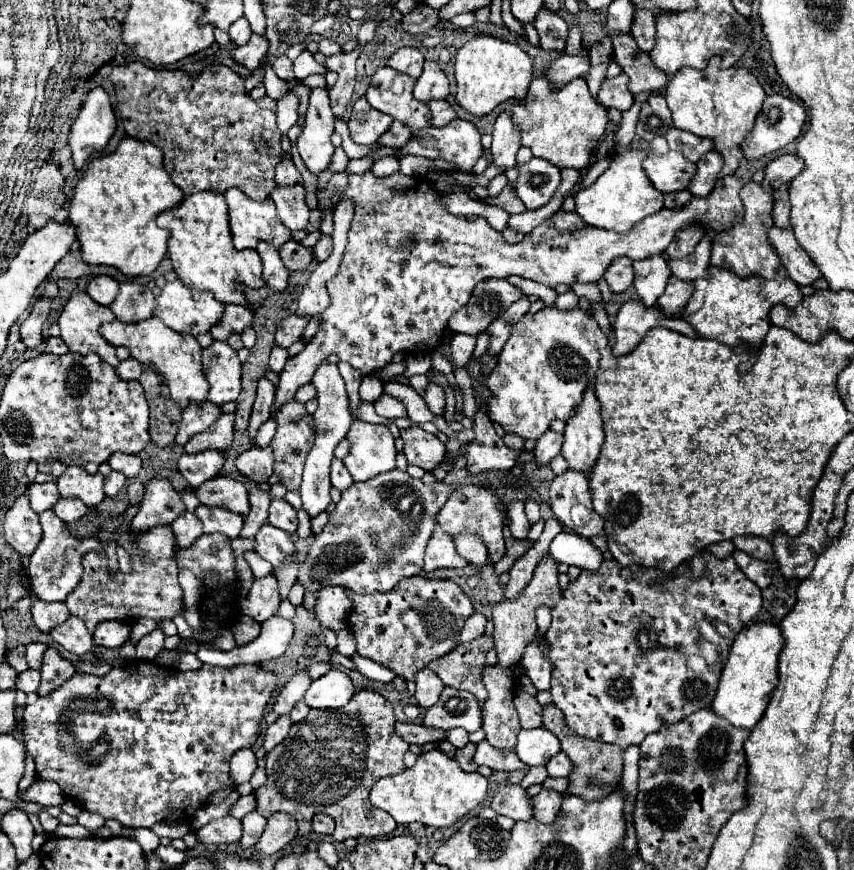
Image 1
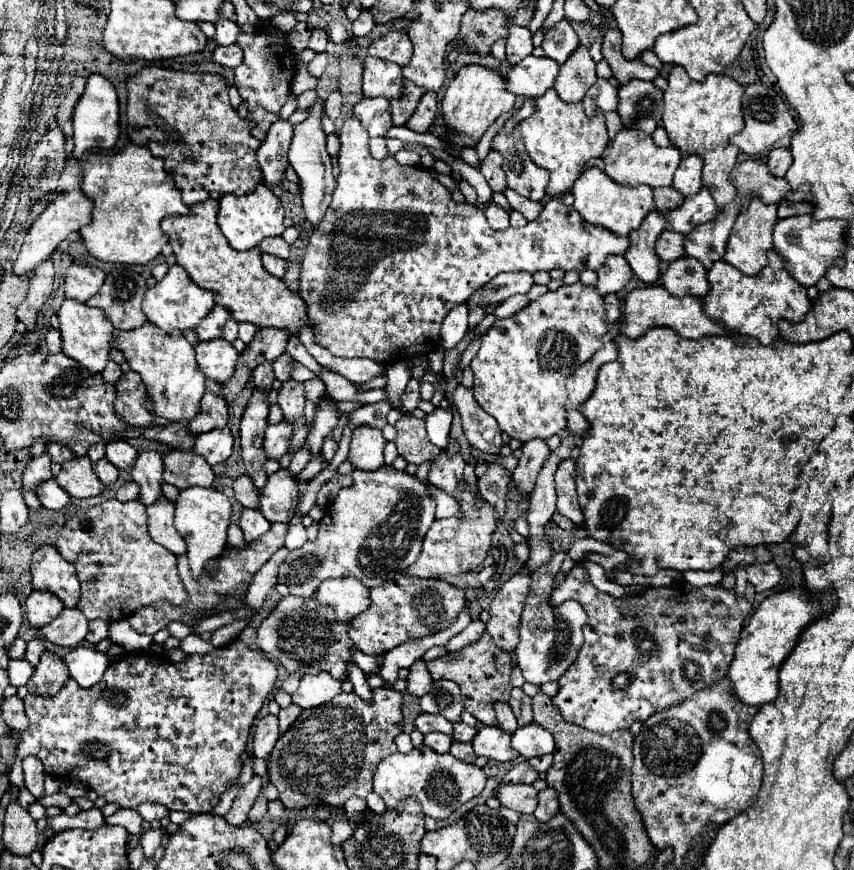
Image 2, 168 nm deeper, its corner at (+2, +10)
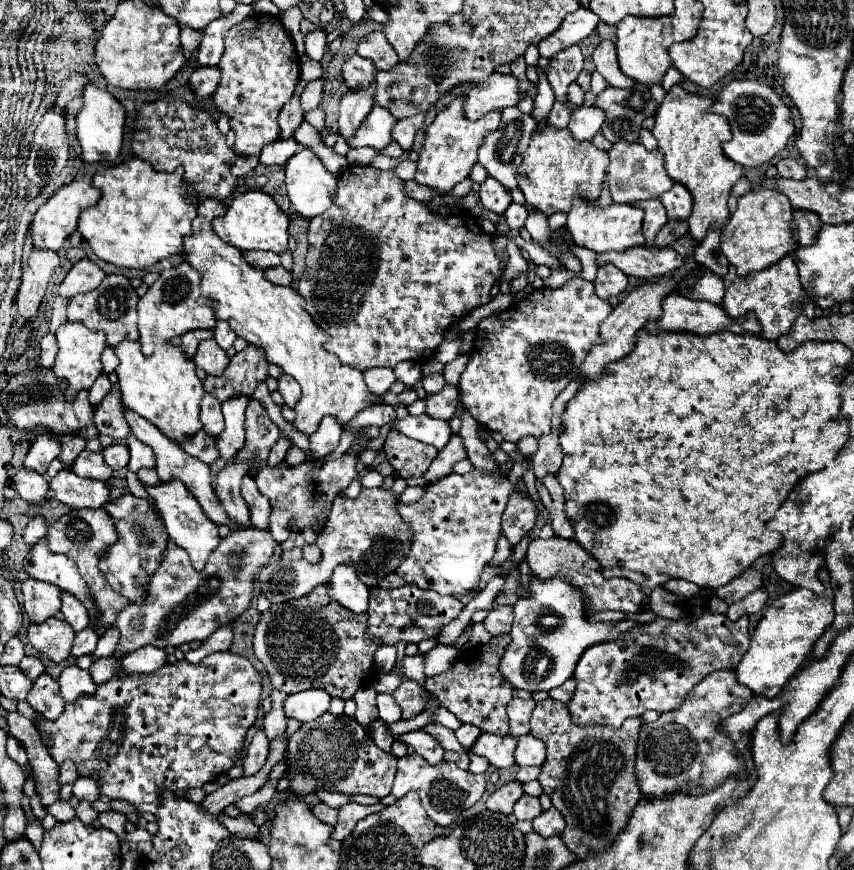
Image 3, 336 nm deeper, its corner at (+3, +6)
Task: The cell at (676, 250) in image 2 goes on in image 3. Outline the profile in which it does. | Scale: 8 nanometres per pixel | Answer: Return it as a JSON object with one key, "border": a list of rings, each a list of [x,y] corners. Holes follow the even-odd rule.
{"border":[[[629,248],[625,252],[603,252],[595,258],[597,266],[613,264],[627,276],[657,278],[677,270],[683,260],[673,248]]]}

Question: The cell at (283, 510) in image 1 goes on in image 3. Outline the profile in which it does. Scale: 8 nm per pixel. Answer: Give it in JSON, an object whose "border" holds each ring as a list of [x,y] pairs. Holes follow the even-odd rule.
{"border":[[[361,450],[343,454],[335,460],[305,460],[303,464],[289,466],[285,460],[277,466],[263,466],[253,478],[257,482],[257,488],[261,494],[265,494],[271,500],[271,536],[277,542],[285,542],[291,532],[303,532],[305,528],[313,528],[319,524],[325,524],[331,512],[331,504],[337,496],[343,494],[343,490],[349,486],[349,482],[357,476],[357,456]]]}

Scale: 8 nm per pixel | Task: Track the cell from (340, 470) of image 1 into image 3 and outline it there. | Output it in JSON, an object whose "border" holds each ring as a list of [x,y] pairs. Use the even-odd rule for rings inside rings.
{"border":[[[331,416],[321,420],[317,432],[313,432],[309,436],[309,450],[311,450],[313,458],[325,458],[327,454],[331,454],[339,444],[341,432],[343,432],[343,428]]]}

